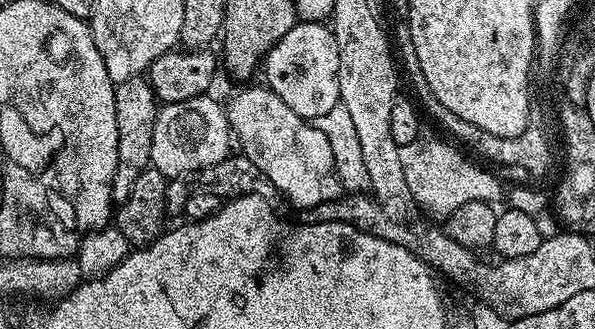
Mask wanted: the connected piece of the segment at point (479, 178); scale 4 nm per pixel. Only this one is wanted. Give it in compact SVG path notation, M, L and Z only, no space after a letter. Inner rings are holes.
M422 137L414 143L400 145L399 162L412 188L412 196L417 202L424 204L425 201L428 206L434 207L435 215L440 217L438 219L448 218L458 207L468 202L485 201L498 205L498 202L505 200L505 185L494 174L466 159L448 143ZM421 188L426 189L426 195Z

